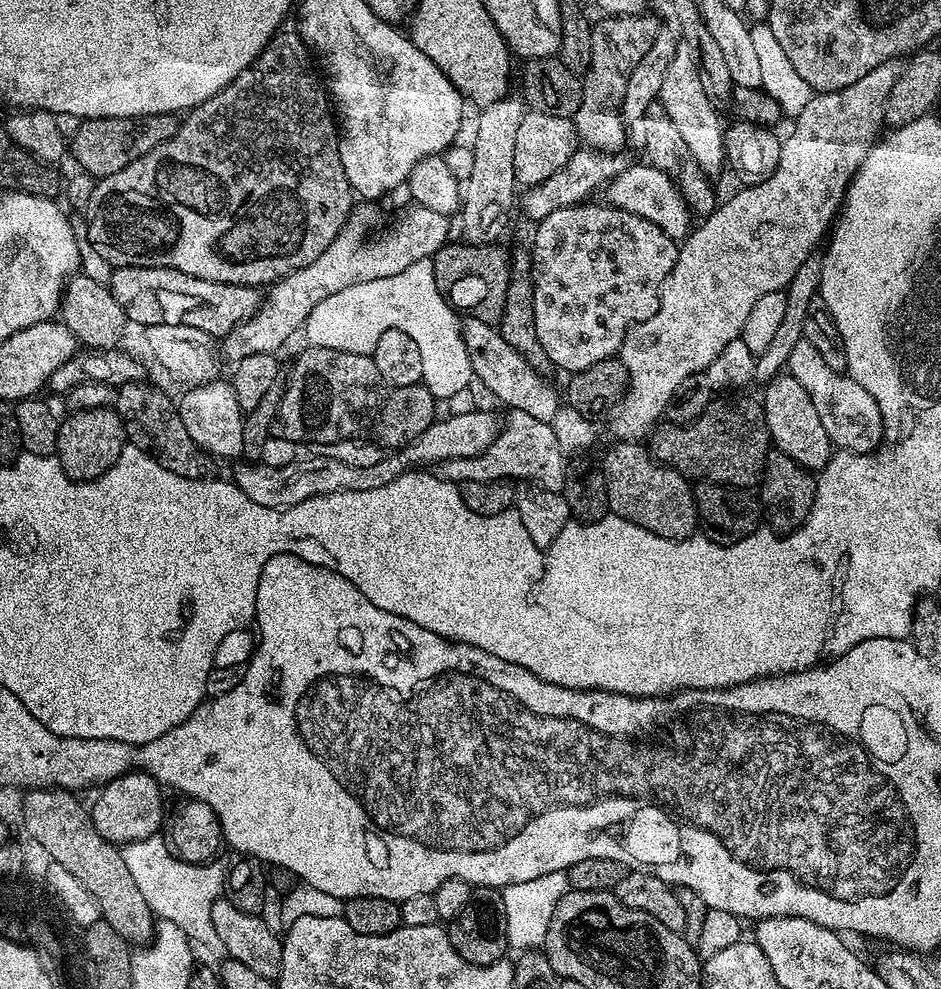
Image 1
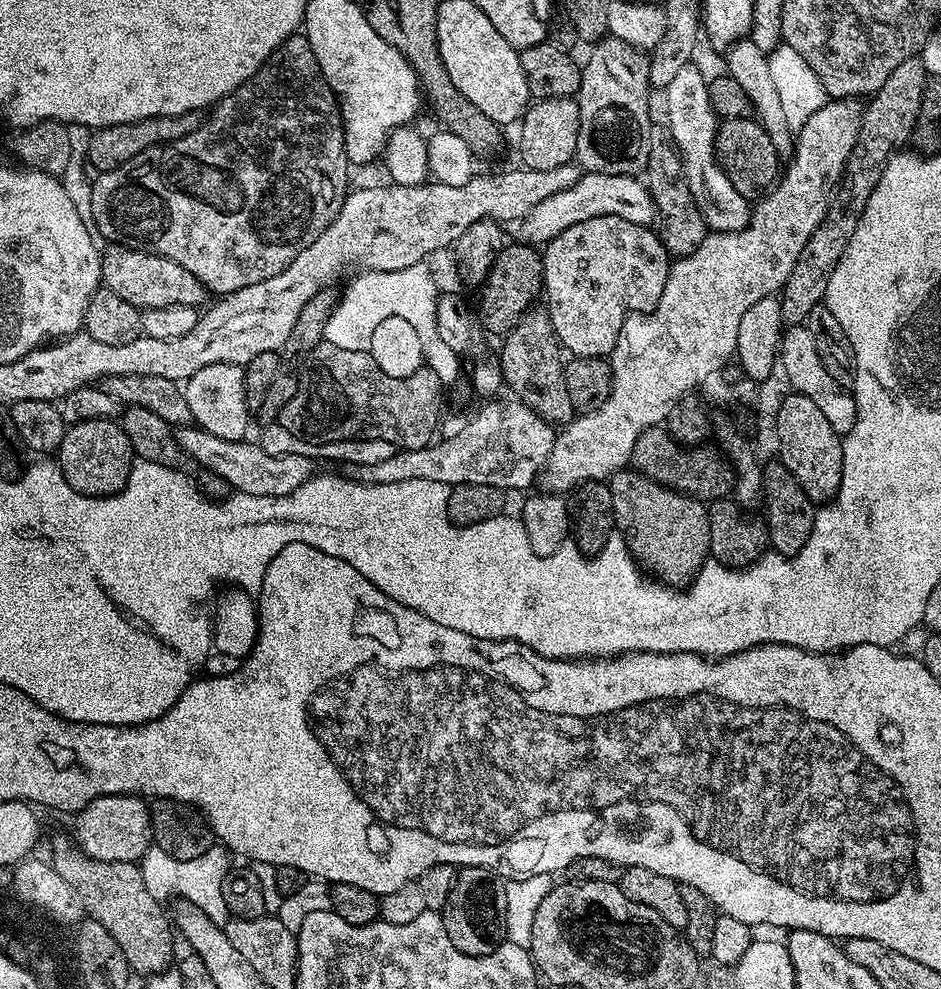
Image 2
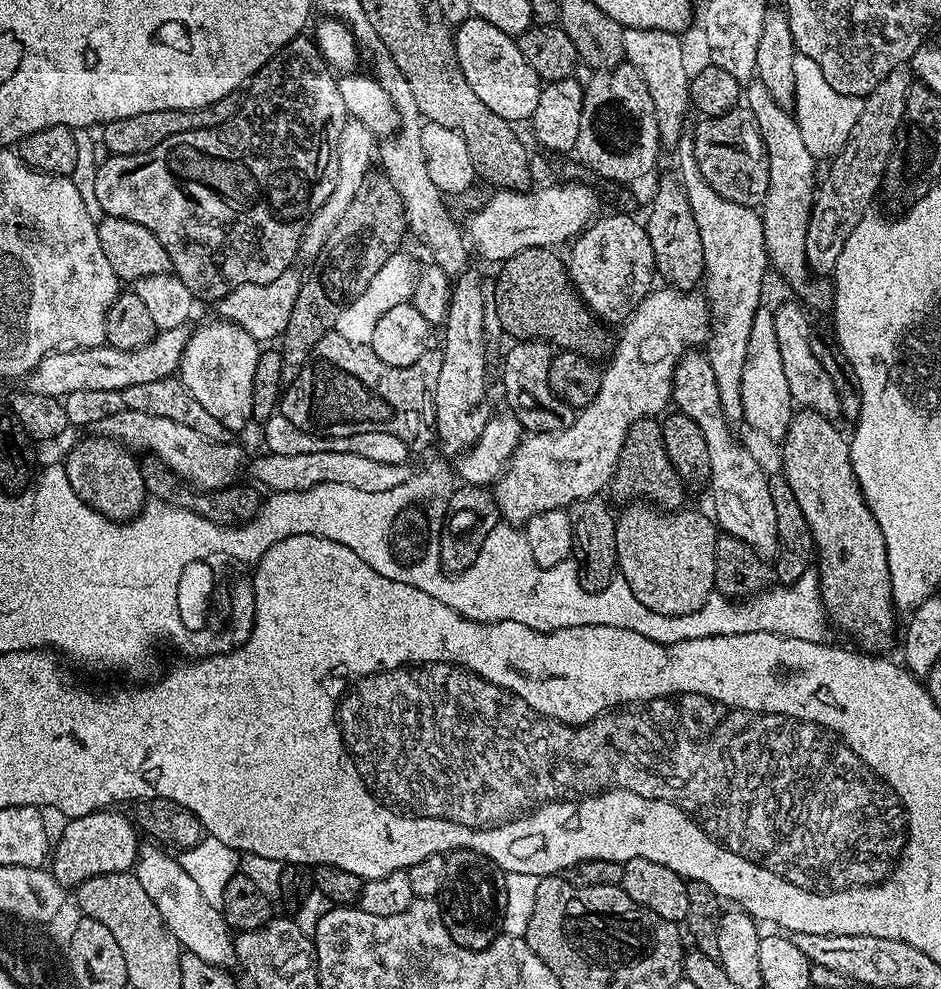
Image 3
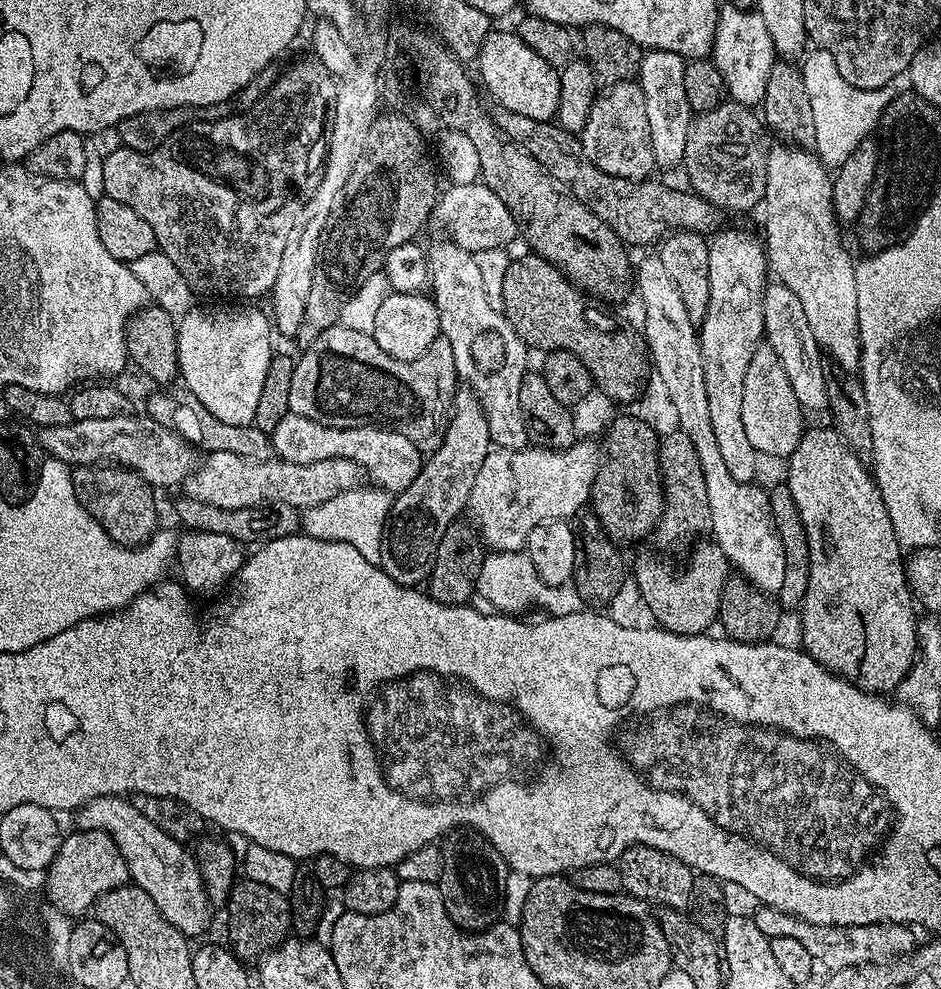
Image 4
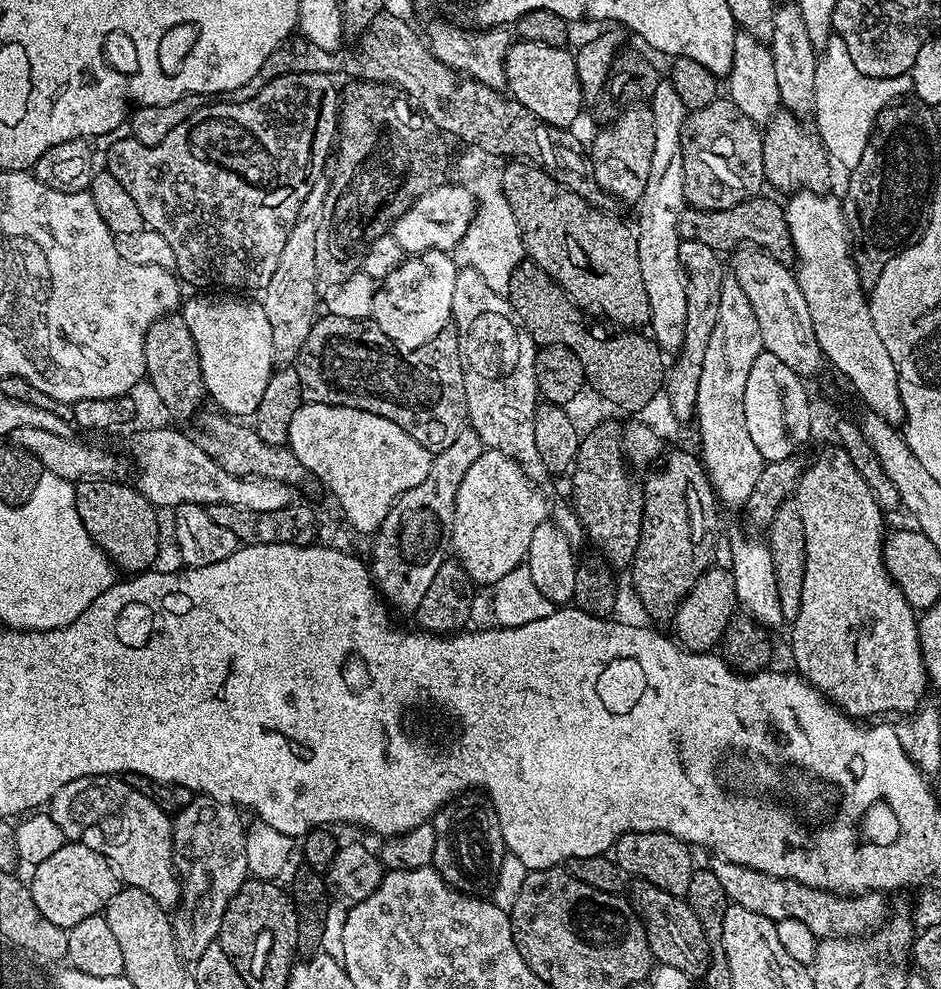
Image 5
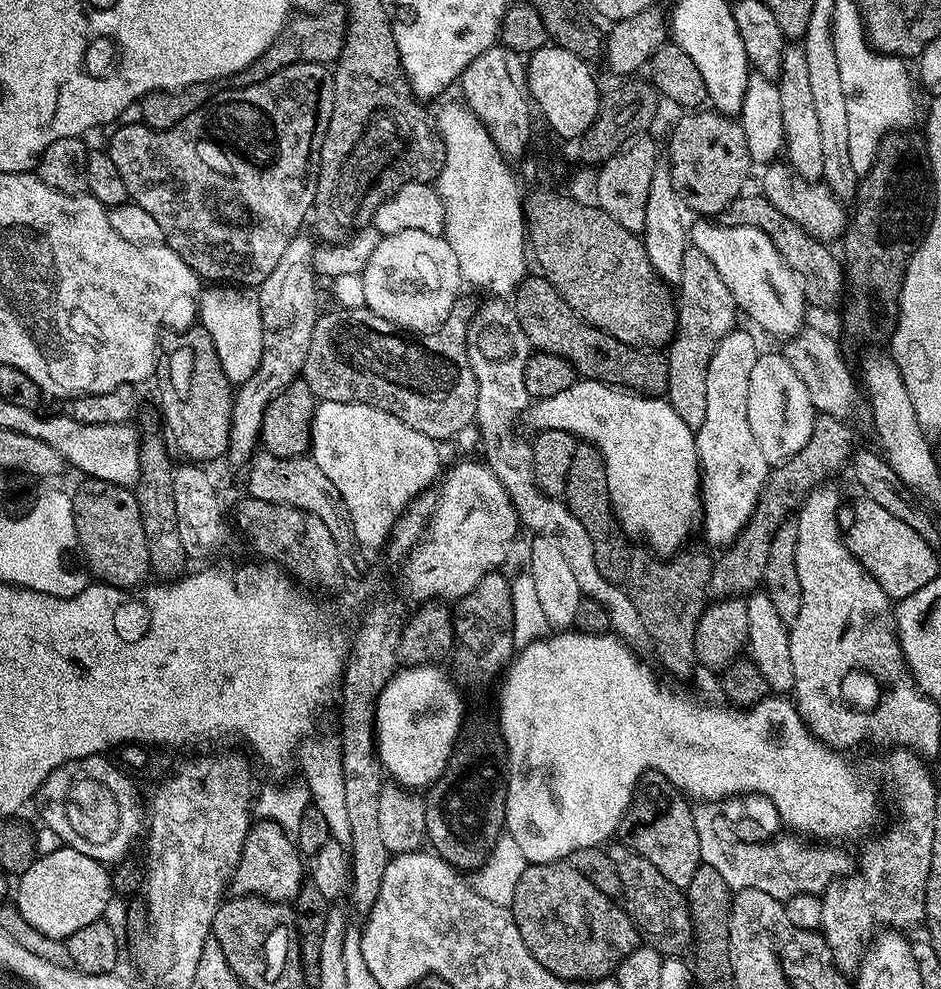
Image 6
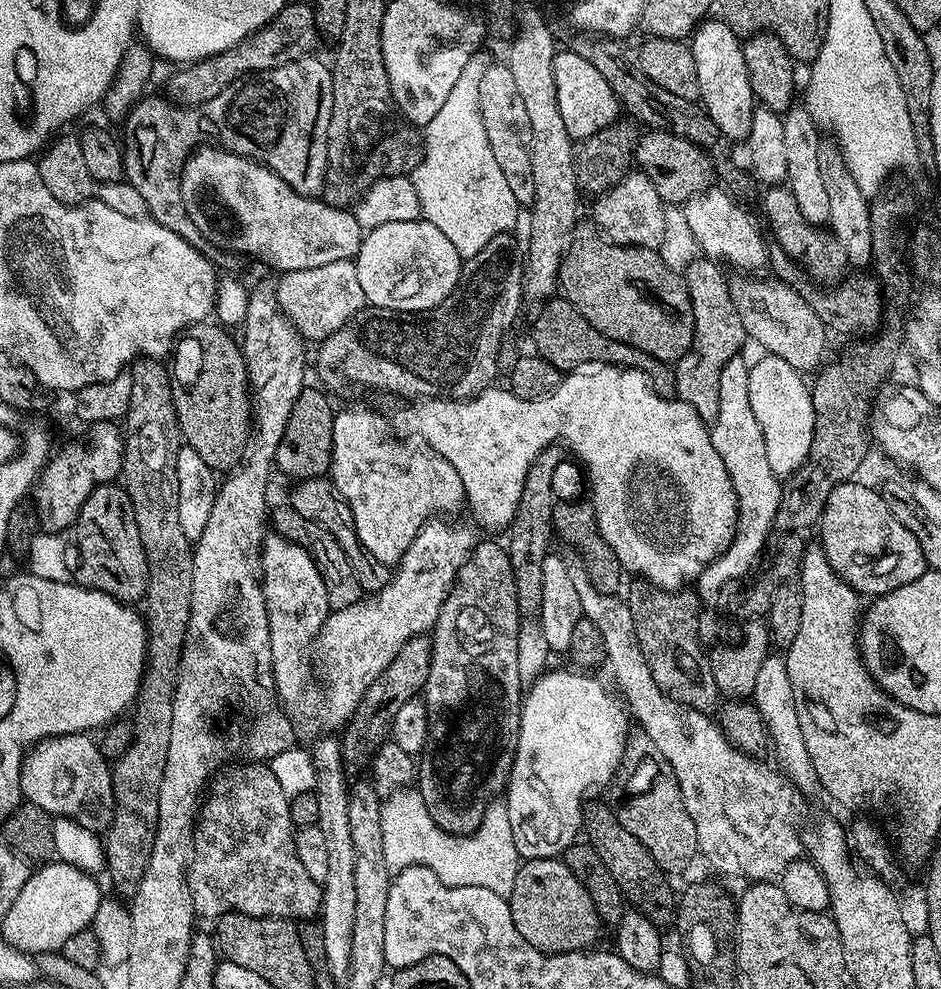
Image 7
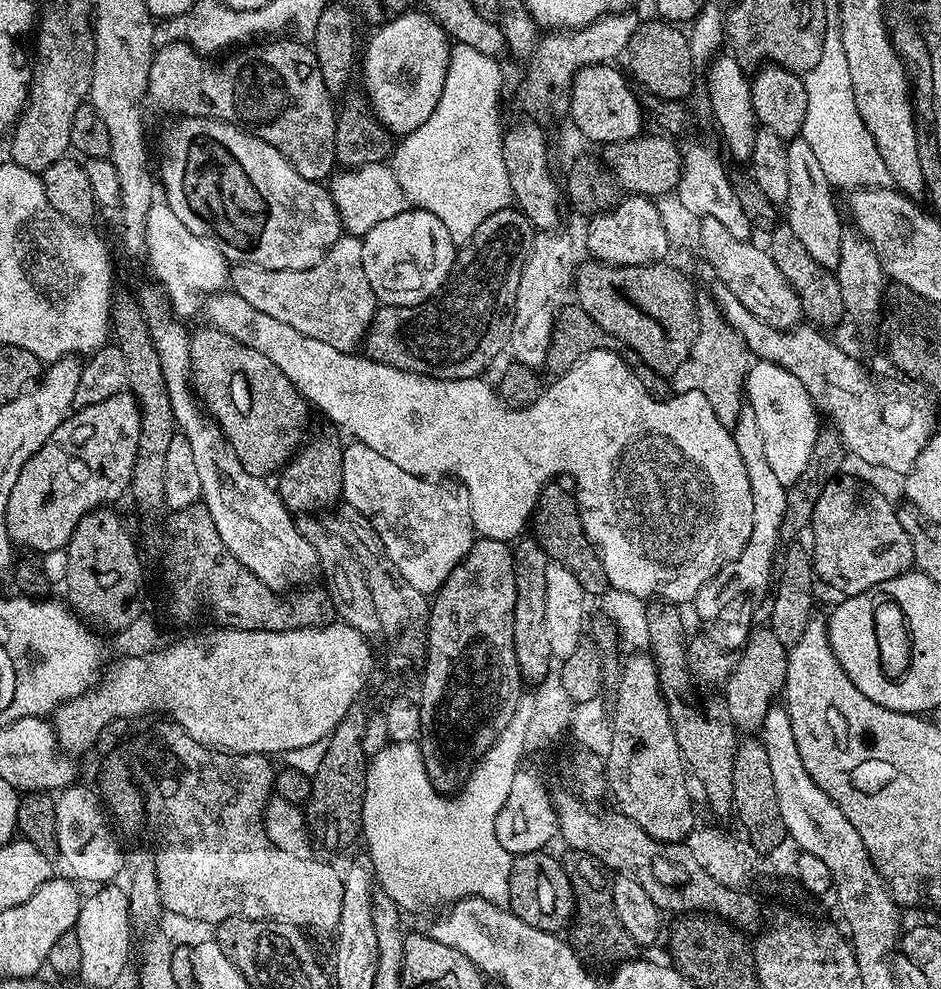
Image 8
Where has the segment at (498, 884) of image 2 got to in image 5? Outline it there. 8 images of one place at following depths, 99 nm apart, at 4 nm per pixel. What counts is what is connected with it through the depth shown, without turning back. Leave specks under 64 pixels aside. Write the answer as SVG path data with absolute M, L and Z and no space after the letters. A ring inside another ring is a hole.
M461 794L456 797L455 800L449 800L448 803L442 805L437 810L436 815L432 817L430 823L432 825L432 832L436 835L436 841L434 842L434 858L432 859L431 867L435 868L440 873L441 878L446 881L448 887L455 888L457 892L465 894L488 894L491 893L493 886L496 885L496 879L498 878L498 869L502 866L506 855L506 841L502 838L502 826L500 825L500 819L498 814L494 810L492 801L487 798L481 798L476 794Z

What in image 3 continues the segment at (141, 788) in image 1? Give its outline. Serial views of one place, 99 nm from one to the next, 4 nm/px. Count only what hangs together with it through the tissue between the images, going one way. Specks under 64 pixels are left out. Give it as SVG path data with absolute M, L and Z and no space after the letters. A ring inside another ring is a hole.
M101 810L91 812L85 816L73 816L68 824L60 832L60 841L55 841L50 852L50 871L52 877L58 883L63 884L68 890L75 889L82 882L94 878L98 874L110 874L111 872L132 872L136 867L136 861L140 854L141 837L138 829L131 819L128 820L120 813L120 810Z

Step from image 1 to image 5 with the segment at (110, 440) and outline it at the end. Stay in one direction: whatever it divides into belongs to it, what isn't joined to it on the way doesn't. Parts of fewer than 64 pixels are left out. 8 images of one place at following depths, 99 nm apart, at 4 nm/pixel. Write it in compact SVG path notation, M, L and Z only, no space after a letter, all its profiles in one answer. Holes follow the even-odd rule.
M89 478L81 480L76 484L76 509L78 510L78 518L82 518L82 526L86 526L86 530L90 534L90 538L97 544L98 547L100 547L100 549L103 550L103 552L108 554L108 559L112 561L113 565L115 565L121 573L139 574L149 571L149 569L155 565L152 563L155 562L156 555L160 552L160 520L156 517L156 515L158 515L156 505L149 502L149 500L140 492L139 488L133 486L131 483L128 484L119 484L119 482L116 481L116 478Z

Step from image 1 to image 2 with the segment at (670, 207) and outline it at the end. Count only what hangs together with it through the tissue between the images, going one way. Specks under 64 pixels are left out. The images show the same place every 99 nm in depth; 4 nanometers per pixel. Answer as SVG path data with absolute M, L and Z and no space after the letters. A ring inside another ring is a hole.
M584 172L580 181L570 190L562 190L546 202L538 202L530 214L519 221L518 228L525 241L533 246L543 246L549 240L568 230L577 222L586 222L586 218L602 218L603 216L617 216L626 218L626 222L646 224L649 226L657 223L656 203L647 184L639 175L627 176L626 174L598 174L597 172Z

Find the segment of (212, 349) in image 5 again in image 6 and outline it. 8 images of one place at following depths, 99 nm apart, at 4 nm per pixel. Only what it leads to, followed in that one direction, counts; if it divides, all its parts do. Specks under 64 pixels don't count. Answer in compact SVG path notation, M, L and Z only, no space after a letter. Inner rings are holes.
M213 283L200 293L198 324L210 334L210 342L214 342L218 362L222 362L222 370L229 382L234 386L245 384L250 374L258 370L262 358L264 327L259 295L248 286Z

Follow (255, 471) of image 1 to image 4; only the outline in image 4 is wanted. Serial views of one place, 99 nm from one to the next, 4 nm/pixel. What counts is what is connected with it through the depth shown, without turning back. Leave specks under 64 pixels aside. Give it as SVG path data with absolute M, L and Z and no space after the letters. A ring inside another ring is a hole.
M129 414L118 418L72 420L66 426L50 426L38 432L40 447L53 460L69 466L103 465L105 462L128 468L151 484L153 489L181 485L198 467L197 449L184 440L179 432L154 422L146 414Z

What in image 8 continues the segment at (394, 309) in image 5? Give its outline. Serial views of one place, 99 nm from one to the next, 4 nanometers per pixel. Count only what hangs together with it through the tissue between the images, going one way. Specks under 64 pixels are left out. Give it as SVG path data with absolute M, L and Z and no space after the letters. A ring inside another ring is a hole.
M409 207L403 212L394 214L394 218L386 218L386 222L378 222L374 230L370 230L362 238L362 270L366 270L366 278L374 290L377 301L390 308L414 308L425 300L433 299L447 284L449 276L457 263L458 246L450 238L446 226L434 214L421 208Z

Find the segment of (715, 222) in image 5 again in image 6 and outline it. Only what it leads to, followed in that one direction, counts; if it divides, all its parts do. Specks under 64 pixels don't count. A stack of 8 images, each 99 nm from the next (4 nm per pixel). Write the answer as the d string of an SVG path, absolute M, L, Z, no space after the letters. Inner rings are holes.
M743 193L736 197L734 202L726 208L722 214L723 223L738 226L754 226L762 230L783 261L795 272L803 286L805 301L812 307L826 308L834 305L846 290L846 277L841 259L830 252L829 245L821 240L816 240L812 235L806 234L796 222L787 218L780 210L776 210L773 203L770 203L763 194Z

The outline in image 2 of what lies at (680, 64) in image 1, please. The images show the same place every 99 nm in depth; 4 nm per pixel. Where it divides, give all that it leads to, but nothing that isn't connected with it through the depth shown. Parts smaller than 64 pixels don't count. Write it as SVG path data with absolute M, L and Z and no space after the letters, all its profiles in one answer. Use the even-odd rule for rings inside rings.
M691 63L687 64L682 70L678 70L678 75L672 79L670 86L663 93L664 108L668 111L666 126L674 138L677 150L680 151L686 186L690 186L690 194L702 214L704 223L714 232L737 232L740 228L748 225L748 219L752 216L753 205L750 203L749 197L738 194L738 190L734 190L734 182L730 182L730 178L726 178L722 166L716 161L718 117L715 110L710 106L708 80L696 67L695 63Z

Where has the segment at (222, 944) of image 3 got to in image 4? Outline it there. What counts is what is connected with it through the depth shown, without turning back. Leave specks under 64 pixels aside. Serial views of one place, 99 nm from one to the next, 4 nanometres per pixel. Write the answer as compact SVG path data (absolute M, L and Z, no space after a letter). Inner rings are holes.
M100 796L90 800L79 809L79 827L83 830L99 830L110 834L128 867L131 883L146 890L154 898L154 906L181 934L195 938L208 924L210 901L200 879L198 864L188 857L181 841L170 838L166 830L158 830L150 818L146 818L143 807L131 804L131 799L122 796Z

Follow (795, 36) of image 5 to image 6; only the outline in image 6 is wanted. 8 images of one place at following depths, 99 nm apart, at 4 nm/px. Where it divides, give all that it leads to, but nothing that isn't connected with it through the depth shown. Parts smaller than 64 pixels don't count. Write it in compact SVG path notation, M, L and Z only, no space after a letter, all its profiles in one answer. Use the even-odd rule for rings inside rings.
M789 43L782 50L782 70L778 77L782 94L782 130L784 131L784 151L786 162L802 178L819 181L824 174L824 155L822 138L818 127L818 114L810 87L810 74L806 54L799 43Z

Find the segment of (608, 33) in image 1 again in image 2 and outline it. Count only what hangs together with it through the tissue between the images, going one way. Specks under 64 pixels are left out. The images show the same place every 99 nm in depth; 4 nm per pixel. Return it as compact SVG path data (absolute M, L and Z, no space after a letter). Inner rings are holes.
M609 35L603 40L595 41L593 48L596 49L589 54L588 61L583 61L580 69L580 91L575 97L576 105L580 108L580 125L574 160L584 172L635 176L643 173L648 157L649 57L634 45Z

